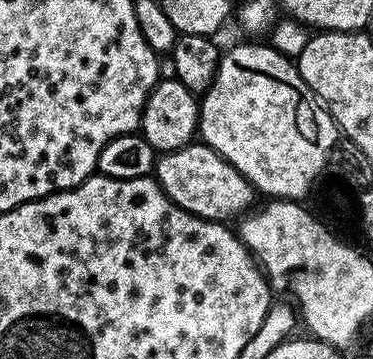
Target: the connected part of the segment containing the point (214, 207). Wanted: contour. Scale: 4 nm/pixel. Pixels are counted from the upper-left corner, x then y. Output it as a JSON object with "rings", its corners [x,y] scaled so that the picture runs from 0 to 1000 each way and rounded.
{"rings":[[[515,393],[485,415],[429,429],[416,446],[410,496],[485,582],[542,610],[619,616],[609,610],[627,613],[686,574],[689,535],[670,504],[542,393]]]}

